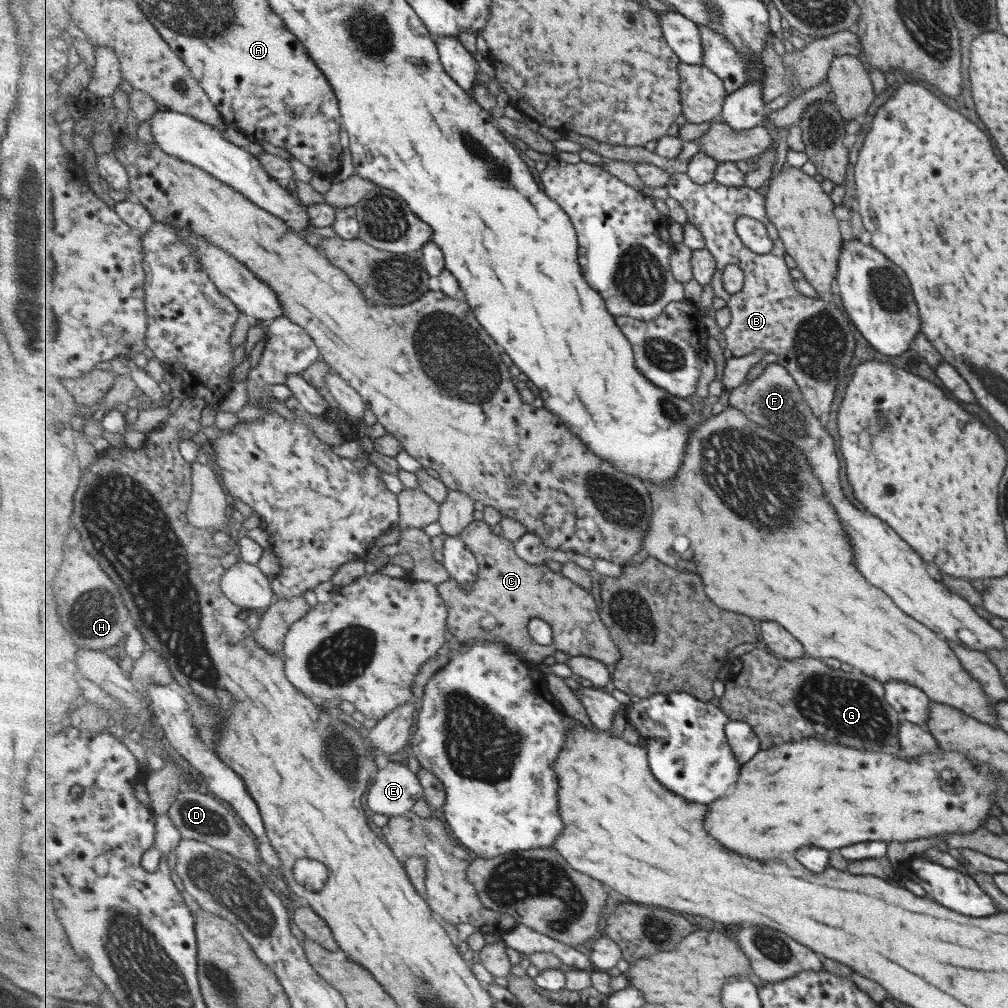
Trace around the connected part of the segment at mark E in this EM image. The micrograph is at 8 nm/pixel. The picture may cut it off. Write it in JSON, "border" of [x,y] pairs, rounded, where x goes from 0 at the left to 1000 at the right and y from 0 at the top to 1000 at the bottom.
{"border":[[[388,755],[373,765],[363,796],[370,806],[388,812],[412,804],[415,798],[420,798],[421,789],[415,767]]]}

